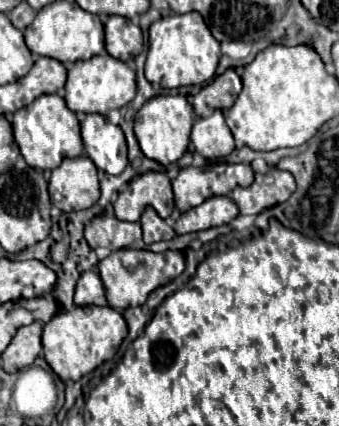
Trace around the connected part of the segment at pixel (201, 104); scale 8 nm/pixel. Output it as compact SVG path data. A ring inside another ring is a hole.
M225 73L215 76L209 84L205 84L199 94L193 98L193 110L199 118L211 116L211 112L215 110L227 110L233 106L238 94L235 94L237 89L233 88L231 80L232 73Z

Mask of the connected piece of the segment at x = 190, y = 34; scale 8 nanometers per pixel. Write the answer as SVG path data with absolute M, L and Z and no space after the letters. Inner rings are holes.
M199 12L167 16L153 22L149 28L149 52L145 62L145 78L151 84L159 84L165 90L189 86L189 84L203 84L215 76L219 58L221 58L219 42L211 36Z

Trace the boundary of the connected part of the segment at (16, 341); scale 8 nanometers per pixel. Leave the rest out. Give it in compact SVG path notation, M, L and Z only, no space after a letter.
M41 322L19 328L7 350L1 354L1 368L5 372L19 372L31 366L33 360L41 354L41 332Z

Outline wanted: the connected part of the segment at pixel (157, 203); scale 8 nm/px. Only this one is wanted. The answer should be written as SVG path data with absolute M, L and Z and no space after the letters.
M143 172L135 176L123 192L119 192L113 206L115 216L127 222L139 222L143 208L147 206L153 206L159 216L167 218L175 208L171 180L165 172Z

